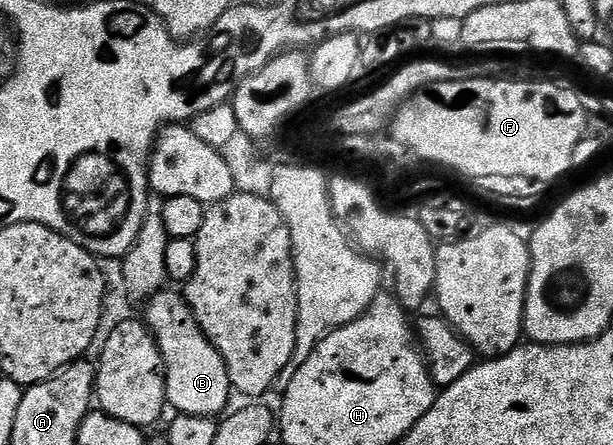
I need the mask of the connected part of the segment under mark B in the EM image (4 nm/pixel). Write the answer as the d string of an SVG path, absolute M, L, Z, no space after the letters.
M170 291L157 292L145 305L144 315L144 323L154 335L166 366L166 398L169 407L184 416L221 417L227 411L226 403L232 397L224 358L200 330L185 295L181 291Z

